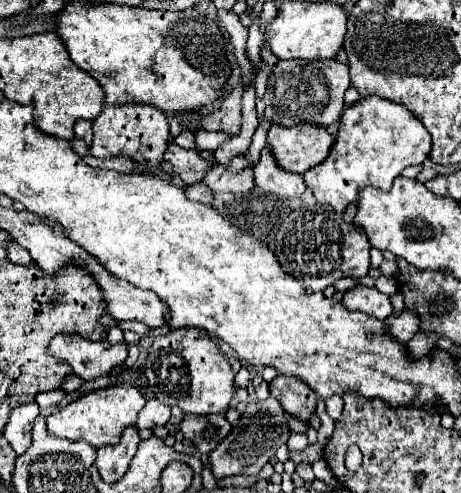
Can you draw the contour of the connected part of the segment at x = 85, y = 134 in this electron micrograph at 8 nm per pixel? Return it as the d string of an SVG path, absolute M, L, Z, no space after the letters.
M77 121L77 123L75 123L75 137L83 139L87 145L91 145L91 137L93 137L91 121Z

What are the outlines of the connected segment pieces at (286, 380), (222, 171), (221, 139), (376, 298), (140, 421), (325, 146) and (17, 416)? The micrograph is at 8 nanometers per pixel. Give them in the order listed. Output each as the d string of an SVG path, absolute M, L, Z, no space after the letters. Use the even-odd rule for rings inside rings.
M277 375L269 383L269 393L271 393L271 397L275 397L283 405L283 409L289 415L299 417L303 421L309 421L311 413L315 411L317 395L297 377Z
M243 155L233 157L227 165L215 163L203 175L203 183L207 183L213 193L249 193L255 185L253 171Z
M201 129L201 131L195 135L195 141L197 141L197 147L199 147L199 149L217 149L217 147L221 147L227 139L231 139L231 135L227 135L225 131L205 131L205 129Z
M353 287L343 293L343 305L353 311L361 311L373 315L377 319L385 319L393 313L391 299L377 291L375 287Z
M149 399L145 403L145 407L139 411L135 427L137 429L155 429L159 425L165 425L169 421L169 417L171 417L171 407L163 405L159 399Z
M309 123L295 127L271 125L267 143L279 169L303 175L329 155L333 137L325 127Z
M35 401L11 409L3 435L9 441L9 445L15 449L17 455L25 453L27 447L31 445L31 427L37 415L39 415L39 407Z

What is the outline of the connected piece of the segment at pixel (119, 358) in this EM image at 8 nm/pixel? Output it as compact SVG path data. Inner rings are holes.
M57 333L49 341L49 355L53 355L55 359L61 359L61 361L67 361L67 365L71 365L73 373L79 375L81 379L95 379L95 377L109 373L115 365L125 363L127 345L109 345L105 341L97 343L97 341L87 341L79 335L73 335L73 333Z

